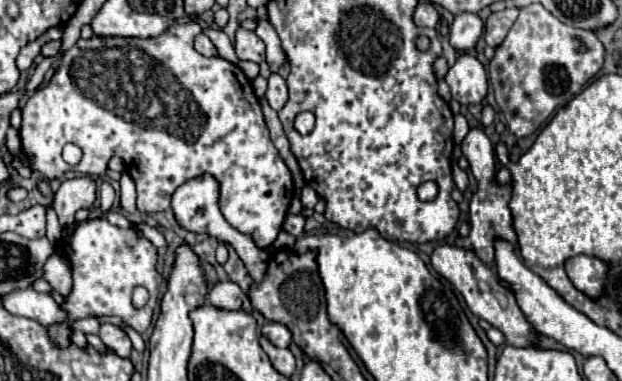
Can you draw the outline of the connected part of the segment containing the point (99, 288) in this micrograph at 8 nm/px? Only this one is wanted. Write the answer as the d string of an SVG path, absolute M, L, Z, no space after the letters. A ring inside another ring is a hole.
M90 218L86 222L80 222L72 232L70 242L60 242L60 248L72 252L72 292L62 302L64 312L68 312L68 324L46 326L48 338L54 344L60 344L60 348L64 348L64 344L70 344L74 320L96 316L152 316L158 302L162 276L156 270L158 250L150 240L138 238L134 230L112 226L106 218ZM136 286L144 286L150 292L148 304L140 310L134 310L132 306L132 290Z

